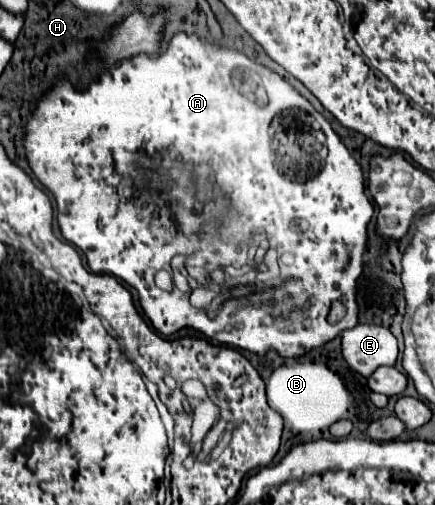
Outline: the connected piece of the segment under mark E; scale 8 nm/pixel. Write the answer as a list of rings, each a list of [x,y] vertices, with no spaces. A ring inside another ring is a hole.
[[[357,325],[343,333],[343,357],[363,377],[381,365],[395,365],[397,353],[397,339],[387,327]]]

